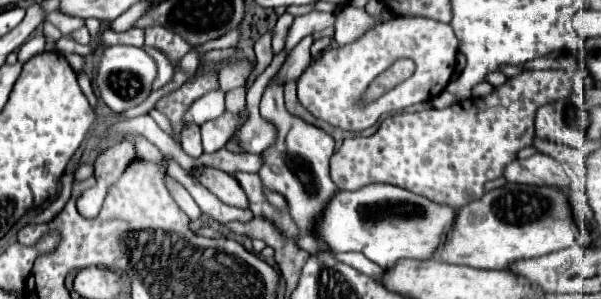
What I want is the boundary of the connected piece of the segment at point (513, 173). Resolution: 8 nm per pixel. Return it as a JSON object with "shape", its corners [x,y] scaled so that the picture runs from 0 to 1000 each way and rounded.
{"shape":[[[892,508],[875,535],[852,535],[839,562],[839,595],[859,615],[895,615],[895,622],[942,622],[945,589],[938,582],[935,555],[908,522]]]}

